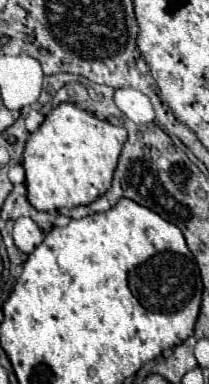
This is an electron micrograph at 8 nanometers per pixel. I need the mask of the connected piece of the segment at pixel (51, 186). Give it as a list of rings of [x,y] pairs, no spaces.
[[[58,104],[40,128],[30,134],[22,154],[28,202],[40,212],[90,204],[110,188],[124,142],[126,130],[122,126],[98,120],[78,104]]]

